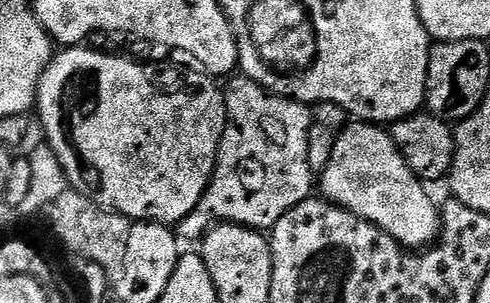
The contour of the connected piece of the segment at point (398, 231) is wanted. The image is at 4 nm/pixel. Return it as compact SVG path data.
M347 124L335 136L332 157L320 171L320 177L321 196L325 200L371 221L407 250L418 251L429 246L440 232L440 211L426 194L427 186L408 167L389 132L377 124Z

